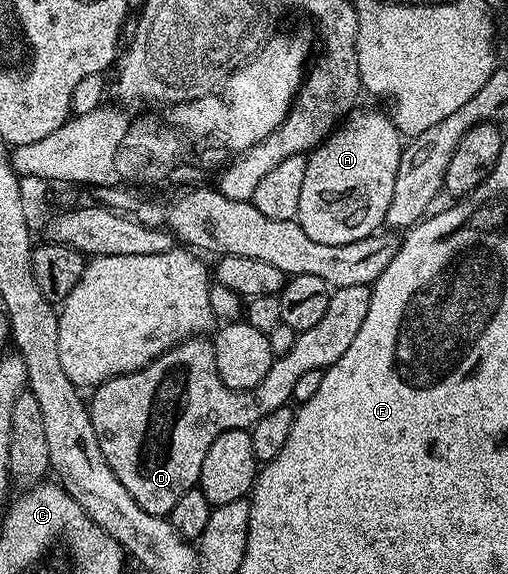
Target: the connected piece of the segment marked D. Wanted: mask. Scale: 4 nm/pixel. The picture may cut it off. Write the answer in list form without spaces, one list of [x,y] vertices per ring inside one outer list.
[[[354,286],[335,290],[329,300],[329,308],[325,308],[325,316],[313,324],[313,328],[300,330],[295,335],[293,348],[289,352],[278,355],[272,361],[269,372],[251,390],[230,390],[221,380],[215,363],[215,348],[206,337],[196,336],[186,342],[178,342],[172,350],[166,350],[160,358],[155,358],[148,366],[142,366],[133,374],[118,374],[108,382],[101,382],[94,387],[92,398],[89,398],[89,409],[93,420],[93,432],[97,432],[97,444],[101,444],[101,452],[113,468],[117,480],[125,484],[125,492],[137,500],[137,504],[145,512],[160,516],[170,515],[173,504],[185,496],[185,492],[196,489],[199,484],[201,464],[205,464],[205,452],[217,436],[226,430],[250,430],[261,420],[261,416],[269,416],[269,412],[277,412],[277,408],[288,405],[292,401],[293,384],[305,372],[326,370],[341,356],[345,356],[345,348],[353,344],[357,332],[361,332],[361,324],[365,324],[365,312],[369,312],[371,286]]]

